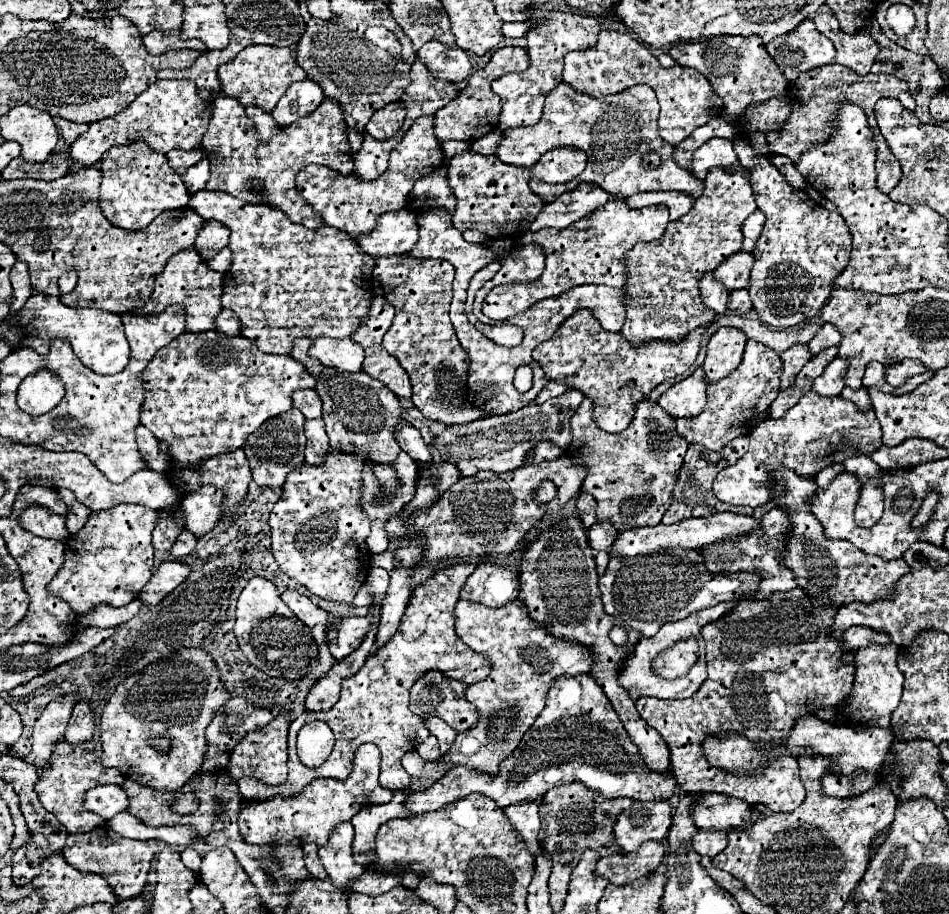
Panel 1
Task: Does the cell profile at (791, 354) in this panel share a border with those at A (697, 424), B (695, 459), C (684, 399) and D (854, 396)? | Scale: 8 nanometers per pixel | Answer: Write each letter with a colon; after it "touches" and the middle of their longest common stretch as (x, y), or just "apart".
A: touches (781, 372)
B: apart
C: apart
D: apart

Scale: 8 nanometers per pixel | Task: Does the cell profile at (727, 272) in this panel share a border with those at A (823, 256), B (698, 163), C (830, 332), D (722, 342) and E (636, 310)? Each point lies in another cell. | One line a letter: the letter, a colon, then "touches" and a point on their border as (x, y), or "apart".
A: touches (751, 269)
B: apart
C: apart
D: apart
E: touches (726, 259)

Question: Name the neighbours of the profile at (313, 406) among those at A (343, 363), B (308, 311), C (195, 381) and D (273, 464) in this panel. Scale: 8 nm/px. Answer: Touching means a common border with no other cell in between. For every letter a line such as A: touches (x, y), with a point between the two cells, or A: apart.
A: apart
B: apart
C: touches (297, 392)
D: touches (300, 411)

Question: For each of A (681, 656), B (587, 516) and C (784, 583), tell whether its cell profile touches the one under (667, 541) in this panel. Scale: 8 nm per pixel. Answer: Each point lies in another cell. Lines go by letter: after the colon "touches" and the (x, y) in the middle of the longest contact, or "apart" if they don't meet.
A: apart
B: apart
C: touches (731, 536)

